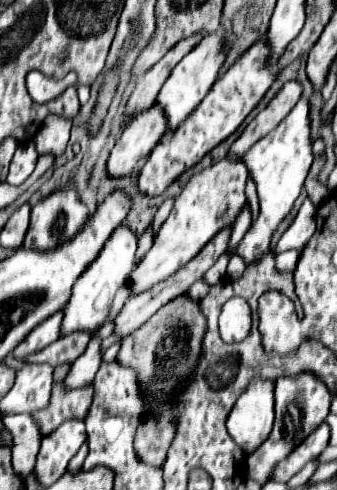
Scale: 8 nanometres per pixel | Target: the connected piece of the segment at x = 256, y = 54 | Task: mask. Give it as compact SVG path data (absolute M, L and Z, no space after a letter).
M256 42L250 46L224 76L216 80L210 94L200 102L200 106L184 120L174 132L164 134L146 164L138 174L138 188L142 194L154 198L162 194L172 182L176 182L186 170L196 166L212 148L216 148L222 140L226 140L252 112L252 108L260 102L266 90L272 86L276 72L268 62L268 46L264 42Z

